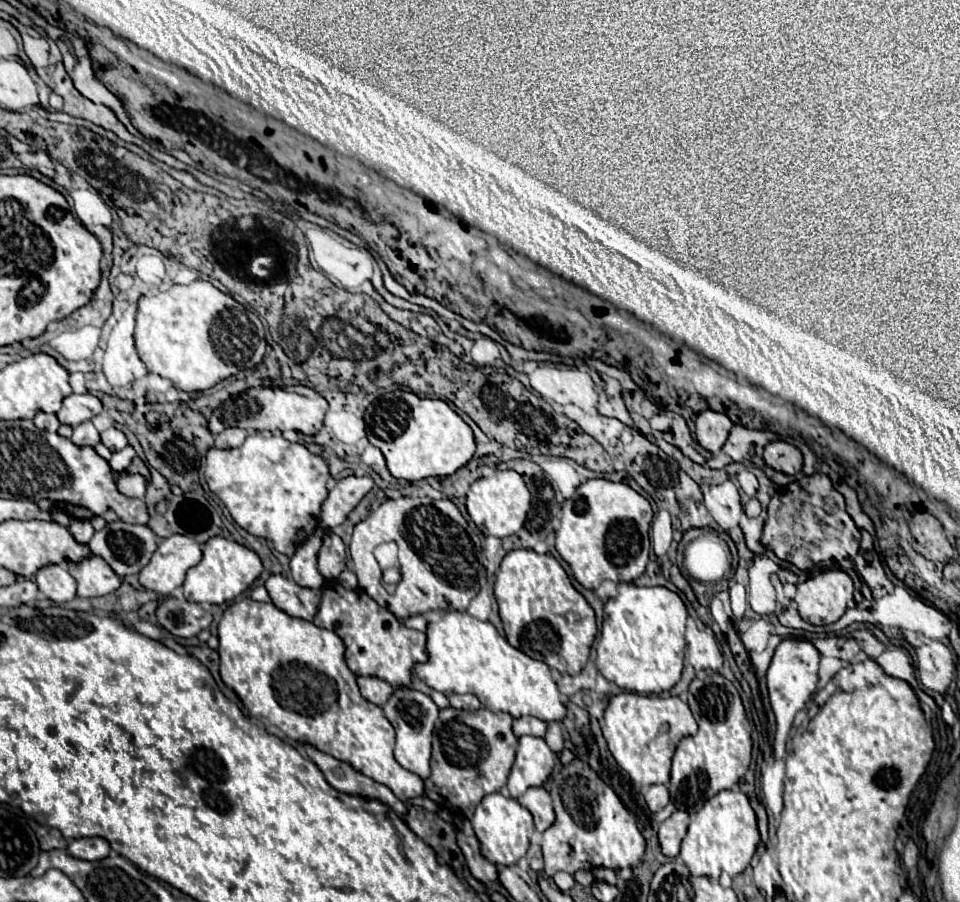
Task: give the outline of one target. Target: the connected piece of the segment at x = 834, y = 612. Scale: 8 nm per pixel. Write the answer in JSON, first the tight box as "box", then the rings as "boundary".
{"box":[797,571,853,625],"boundary":[[[823,571],[797,583],[799,615],[813,625],[835,623],[853,599],[853,581],[843,571]]]}

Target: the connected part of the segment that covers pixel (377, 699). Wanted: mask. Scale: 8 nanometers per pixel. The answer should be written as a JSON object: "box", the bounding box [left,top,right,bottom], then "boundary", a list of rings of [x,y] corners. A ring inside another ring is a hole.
{"box":[357,677,393,705],"boundary":[[[359,677],[357,683],[359,683],[359,689],[361,689],[361,695],[367,701],[375,703],[375,705],[383,705],[393,695],[393,687],[389,683],[385,683],[383,679],[377,679],[377,677]]]}

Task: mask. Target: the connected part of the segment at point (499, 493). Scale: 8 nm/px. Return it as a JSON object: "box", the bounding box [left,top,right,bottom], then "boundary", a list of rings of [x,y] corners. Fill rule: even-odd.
{"box":[465,471,531,537],"boundary":[[[497,471],[489,479],[477,479],[467,491],[465,505],[471,521],[479,527],[483,535],[493,535],[493,537],[509,537],[517,533],[524,526],[529,511],[529,501],[531,495],[521,479],[519,473],[515,471]]]}

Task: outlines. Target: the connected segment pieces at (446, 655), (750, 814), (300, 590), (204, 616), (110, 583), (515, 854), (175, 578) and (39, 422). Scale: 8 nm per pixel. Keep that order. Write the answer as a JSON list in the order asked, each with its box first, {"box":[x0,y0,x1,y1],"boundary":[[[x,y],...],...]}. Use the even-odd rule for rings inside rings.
[{"box":[415,613,567,723],"boundary":[[[443,613],[427,627],[429,661],[419,663],[415,673],[431,689],[443,693],[473,693],[489,711],[505,711],[513,717],[537,717],[545,723],[563,721],[567,709],[543,661],[527,657],[507,643],[491,623],[479,621],[469,613]]]},{"box":[681,791,759,881],"boundary":[[[721,791],[713,799],[709,799],[701,811],[693,817],[687,835],[681,843],[681,859],[689,867],[693,877],[709,877],[711,881],[717,881],[723,873],[723,865],[729,865],[731,871],[727,873],[733,877],[741,873],[759,843],[759,831],[757,831],[757,817],[755,811],[749,805],[749,799],[743,793],[735,791]]]},{"box":[265,575,321,621],"boundary":[[[271,575],[265,583],[271,601],[275,607],[285,611],[291,617],[313,621],[317,609],[319,609],[319,599],[321,599],[321,589],[307,589],[297,585],[291,579],[285,579],[281,575]]]},{"box":[157,597,211,637],"boundary":[[[167,597],[157,609],[159,623],[177,637],[195,637],[199,631],[211,625],[211,613],[207,613],[199,603],[181,601]]]},{"box":[65,555,121,597],"boundary":[[[95,555],[83,563],[67,563],[65,569],[77,581],[77,597],[101,597],[113,593],[121,585],[115,571]]]},{"box":[471,793,535,865],"boundary":[[[491,793],[481,799],[471,825],[481,843],[481,855],[495,865],[515,865],[521,857],[525,857],[529,847],[529,831],[535,829],[531,813],[521,807],[519,801],[503,797],[501,793]]]},{"box":[139,535,201,595],"boundary":[[[171,535],[161,541],[151,561],[139,573],[139,581],[145,589],[171,595],[185,579],[185,573],[201,561],[201,547],[187,535]]]},{"box":[33,413,59,431],"boundary":[[[37,413],[33,423],[39,427],[39,429],[45,429],[45,431],[57,431],[59,429],[59,421],[55,415],[47,415],[47,413]]]}]

